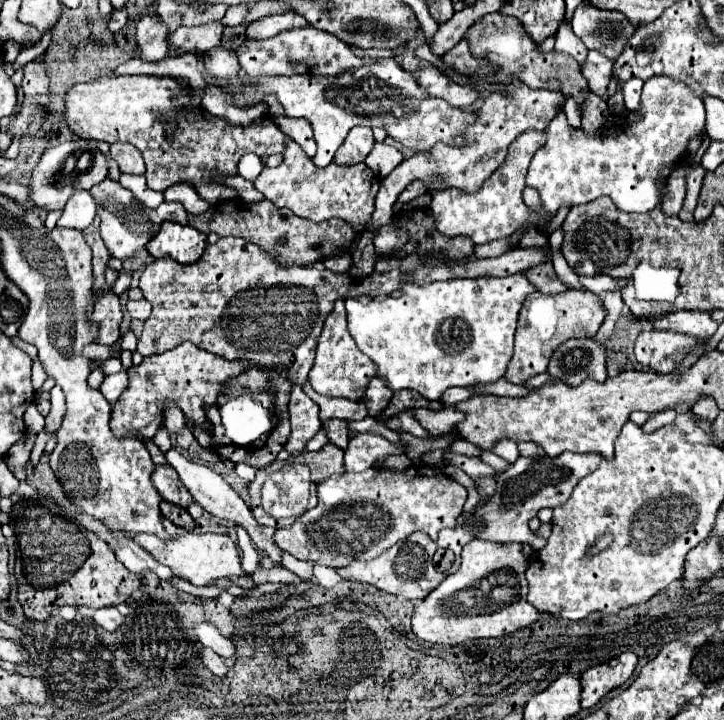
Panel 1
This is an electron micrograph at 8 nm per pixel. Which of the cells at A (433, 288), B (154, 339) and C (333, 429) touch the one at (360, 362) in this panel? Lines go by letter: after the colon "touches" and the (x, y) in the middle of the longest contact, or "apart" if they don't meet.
A: touches (354, 339)
B: touches (320, 335)
C: apart

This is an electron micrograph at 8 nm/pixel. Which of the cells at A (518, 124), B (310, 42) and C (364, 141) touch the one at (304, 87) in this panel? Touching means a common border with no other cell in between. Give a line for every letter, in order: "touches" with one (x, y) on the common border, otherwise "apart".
A: touches (449, 142)
B: touches (309, 74)
C: touches (347, 134)

